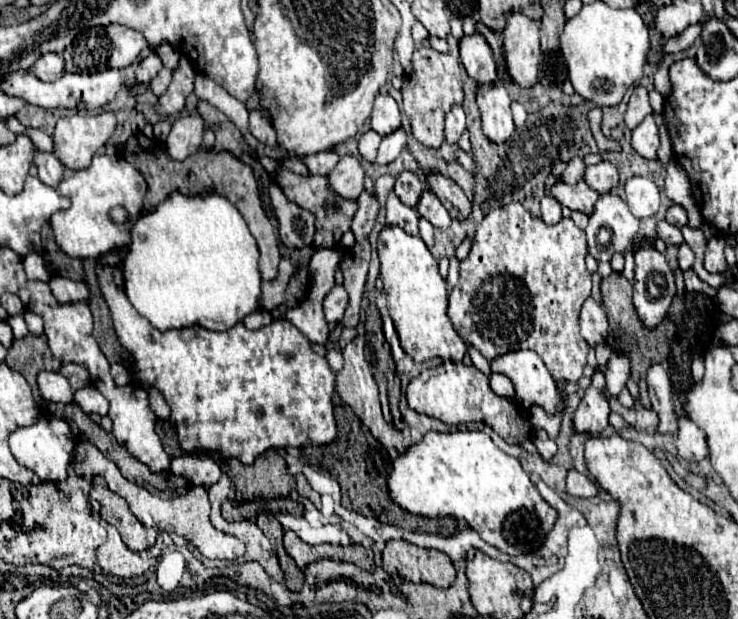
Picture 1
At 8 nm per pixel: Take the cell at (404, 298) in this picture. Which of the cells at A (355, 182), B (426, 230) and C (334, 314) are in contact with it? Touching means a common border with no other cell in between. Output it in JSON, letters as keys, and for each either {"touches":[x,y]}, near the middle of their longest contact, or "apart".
{"A":"apart","B":{"touches":[424,242]},"C":"apart"}

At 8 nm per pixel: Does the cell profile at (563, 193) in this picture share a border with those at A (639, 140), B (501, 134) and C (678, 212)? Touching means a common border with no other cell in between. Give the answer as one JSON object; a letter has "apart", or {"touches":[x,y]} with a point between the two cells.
{"A":"apart","B":"apart","C":"apart"}

